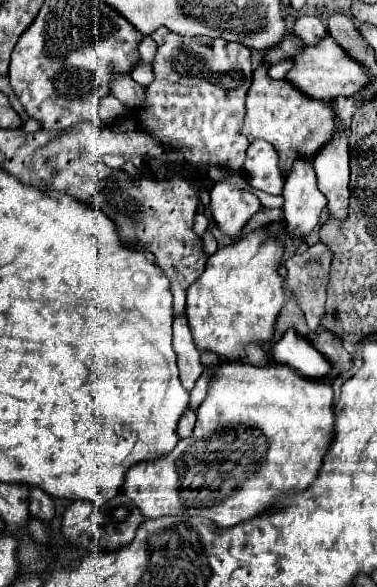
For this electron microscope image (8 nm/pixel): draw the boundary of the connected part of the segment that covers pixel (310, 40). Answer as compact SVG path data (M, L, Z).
M299 16L293 22L293 34L301 38L305 44L317 44L327 32L317 16Z

